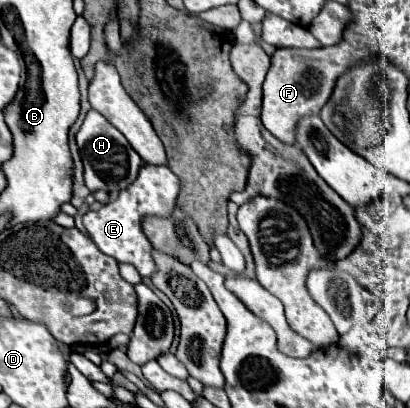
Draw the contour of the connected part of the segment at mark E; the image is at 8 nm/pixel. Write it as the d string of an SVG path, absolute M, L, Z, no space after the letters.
M143 165L139 169L137 179L125 187L119 197L107 205L103 205L97 211L89 211L83 215L83 225L93 239L93 243L107 253L109 257L115 257L119 263L133 265L141 277L151 277L155 271L155 263L151 257L151 243L141 233L141 219L147 215L157 217L169 217L175 209L175 201L179 195L181 183L177 175L169 167L155 167L155 165Z

